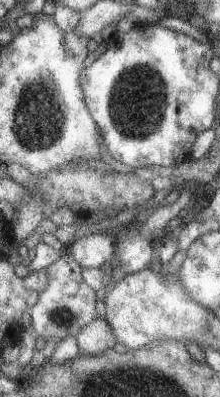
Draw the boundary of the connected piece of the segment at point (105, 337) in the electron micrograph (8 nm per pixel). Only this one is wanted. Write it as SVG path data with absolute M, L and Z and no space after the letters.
M99 316L82 325L74 338L82 355L99 355L105 350L117 348L111 328L105 319Z

